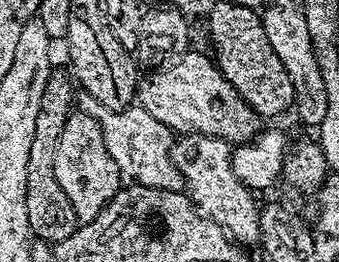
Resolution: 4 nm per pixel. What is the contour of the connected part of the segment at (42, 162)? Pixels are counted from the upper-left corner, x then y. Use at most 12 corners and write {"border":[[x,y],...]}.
{"border":[[70,76],[43,89],[27,160],[29,229],[50,245],[79,226],[55,177],[59,133],[74,106]]}

